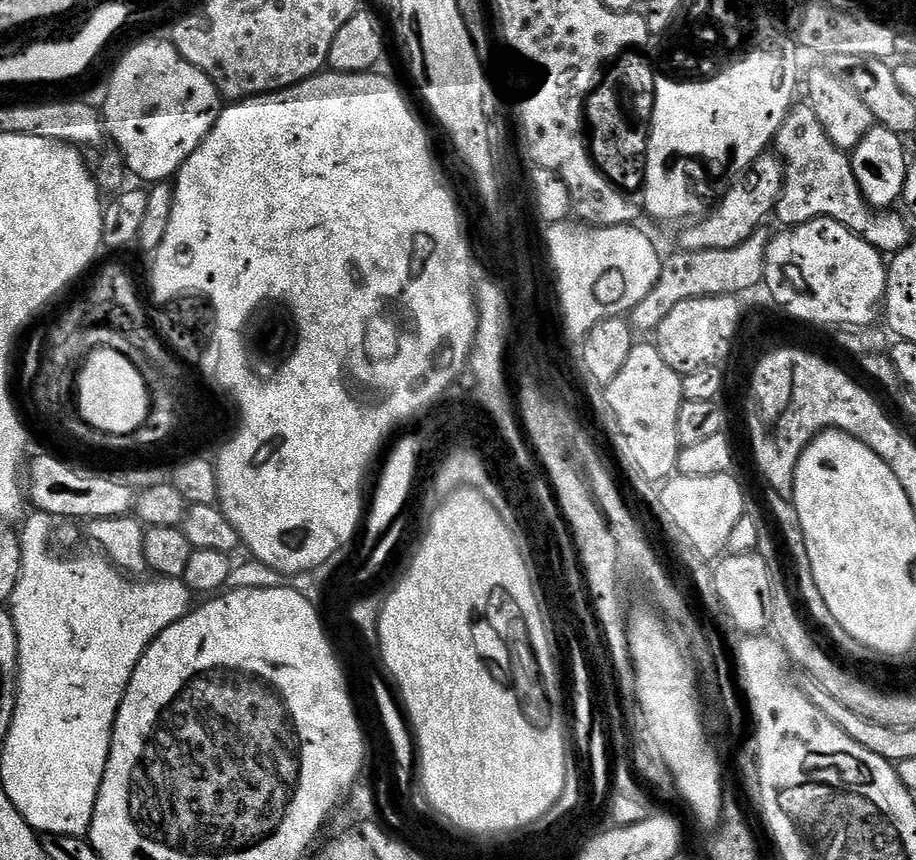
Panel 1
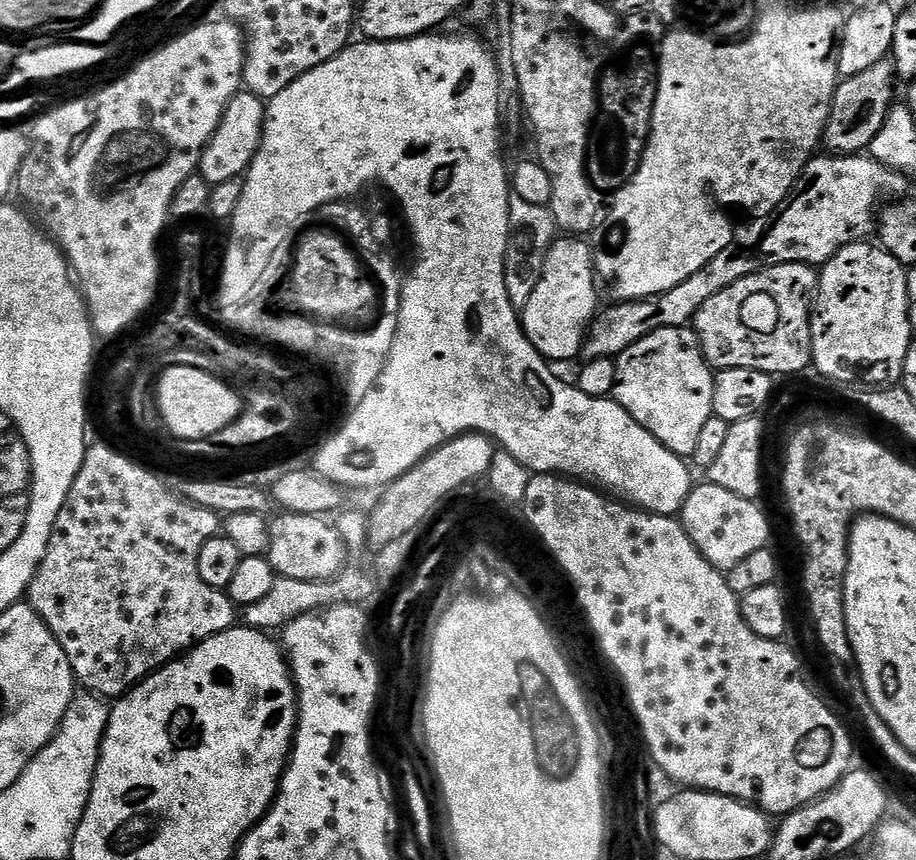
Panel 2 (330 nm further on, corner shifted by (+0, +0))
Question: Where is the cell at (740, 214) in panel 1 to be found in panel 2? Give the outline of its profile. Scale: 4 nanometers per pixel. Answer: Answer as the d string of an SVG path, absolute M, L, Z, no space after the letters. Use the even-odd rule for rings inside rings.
M888 58L874 62L874 66L870 66L870 70L862 70L862 74L843 77L837 83L832 99L832 109L822 137L823 147L829 153L841 156L854 156L871 149L874 134L882 130L882 122L886 122L888 111L893 106L892 91L896 84L898 85L896 67Z

